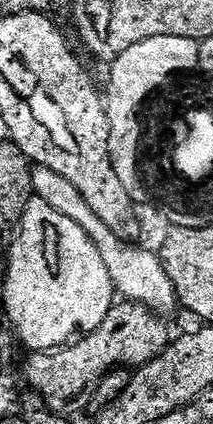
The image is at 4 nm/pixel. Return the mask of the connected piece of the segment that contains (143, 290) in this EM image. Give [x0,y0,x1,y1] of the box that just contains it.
[32,167,179,314]

